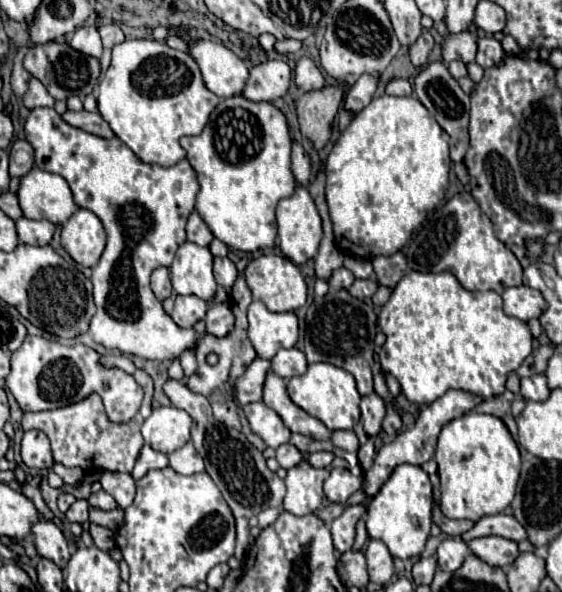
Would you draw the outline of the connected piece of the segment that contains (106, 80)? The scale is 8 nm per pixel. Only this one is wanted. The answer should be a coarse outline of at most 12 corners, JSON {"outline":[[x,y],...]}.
{"outline":[[157,40],[115,46],[99,112],[159,166],[185,158],[219,98]]}

